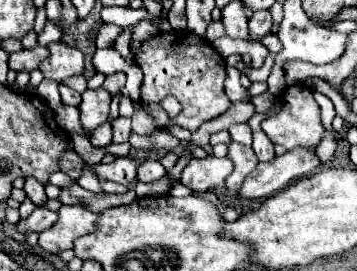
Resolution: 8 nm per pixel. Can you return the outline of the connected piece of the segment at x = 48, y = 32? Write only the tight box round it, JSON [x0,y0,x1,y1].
[38,22,62,46]

